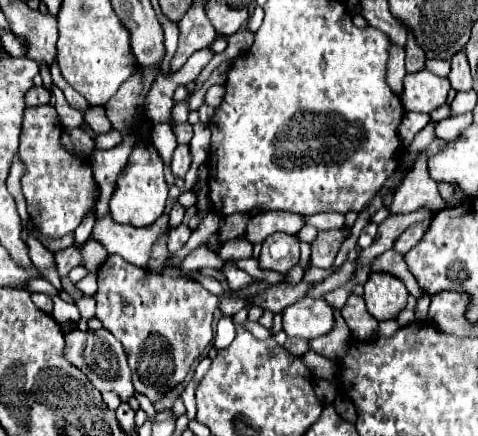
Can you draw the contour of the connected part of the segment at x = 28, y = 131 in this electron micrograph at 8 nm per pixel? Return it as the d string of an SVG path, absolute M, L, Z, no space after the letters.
M50 104L24 110L20 158L26 164L26 172L22 176L22 192L26 196L28 214L34 222L34 228L46 238L62 238L68 232L74 232L82 216L96 204L96 182L90 160L68 154L58 144L60 132L62 124Z

